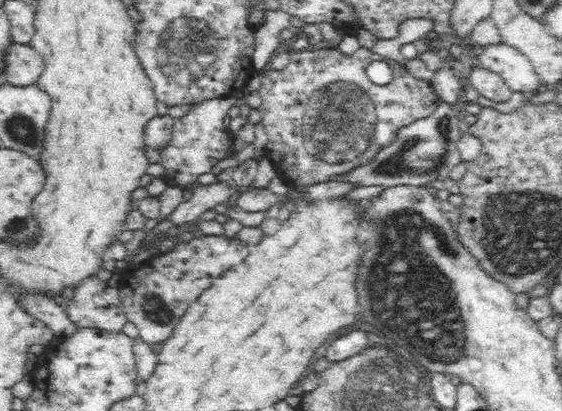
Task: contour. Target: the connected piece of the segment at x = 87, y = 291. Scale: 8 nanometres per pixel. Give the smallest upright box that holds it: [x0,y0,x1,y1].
[63,274,128,331]

